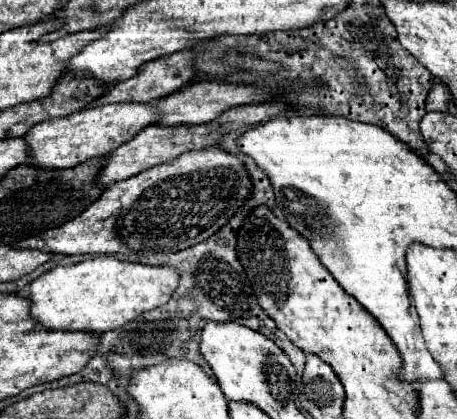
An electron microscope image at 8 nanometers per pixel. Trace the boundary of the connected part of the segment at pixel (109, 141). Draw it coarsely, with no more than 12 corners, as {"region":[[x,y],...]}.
{"region":[[153,104],[85,108],[25,134],[29,162],[73,168],[153,124]]}

